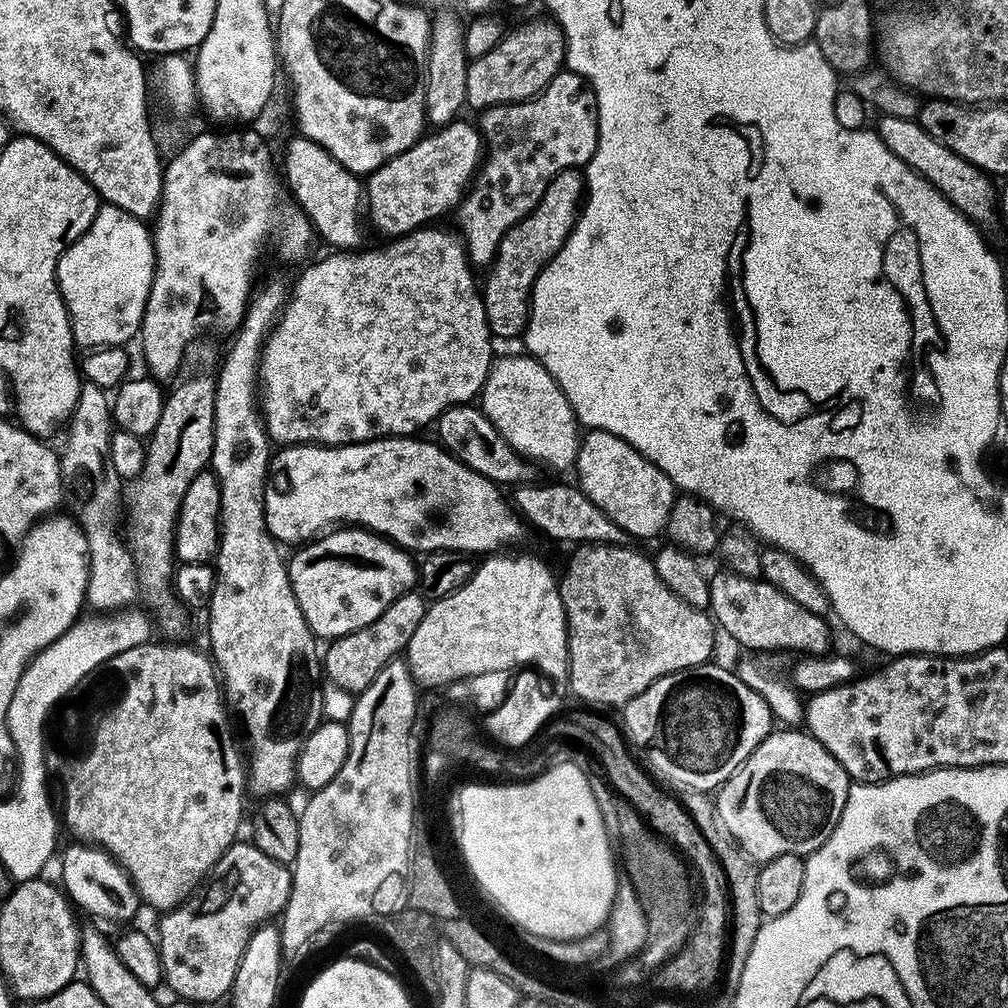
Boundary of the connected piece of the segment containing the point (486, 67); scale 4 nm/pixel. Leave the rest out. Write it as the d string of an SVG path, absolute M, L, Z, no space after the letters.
M551 18L528 20L513 32L505 31L490 54L471 61L466 70L466 104L483 110L499 104L517 104L544 91L566 64L564 29Z

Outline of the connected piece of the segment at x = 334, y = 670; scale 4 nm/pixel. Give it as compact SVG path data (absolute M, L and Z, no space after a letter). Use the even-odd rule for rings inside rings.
M405 591L396 603L381 614L373 624L340 636L327 645L324 652L324 672L327 683L341 687L353 694L362 693L378 677L379 672L397 655L396 647L401 647L401 638L409 635L410 629L418 626L422 615L422 597L419 591Z

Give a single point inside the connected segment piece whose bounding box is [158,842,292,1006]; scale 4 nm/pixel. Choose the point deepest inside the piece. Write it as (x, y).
(201, 942)

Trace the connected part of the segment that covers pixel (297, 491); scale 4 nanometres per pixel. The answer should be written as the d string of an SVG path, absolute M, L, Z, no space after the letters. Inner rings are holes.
M386 436L367 440L364 444L293 444L281 447L280 453L271 457L264 494L268 531L277 541L296 546L319 537L333 526L359 526L387 537L401 548L423 554L496 554L507 549L504 548L507 544L523 538L525 525L514 511L509 497L500 493L503 492L501 485L455 460L439 443L416 439L420 438Z

